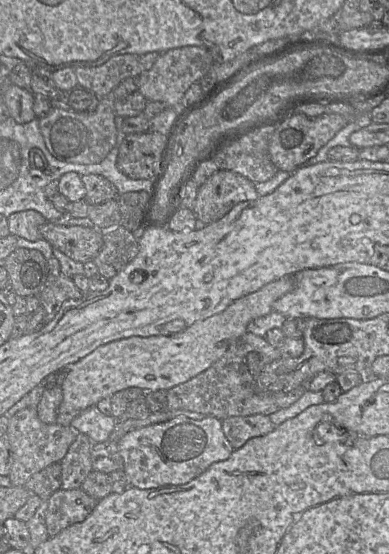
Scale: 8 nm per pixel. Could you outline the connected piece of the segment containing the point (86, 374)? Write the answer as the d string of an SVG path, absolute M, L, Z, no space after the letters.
M286 275L236 299L222 312L197 321L182 332L170 336L131 336L97 347L61 370L63 400L57 410L56 423L70 426L72 420L88 407L129 387L146 392L167 391L190 380L221 358L228 347L247 332L247 325L252 320L270 313L273 303L293 287L294 276Z

